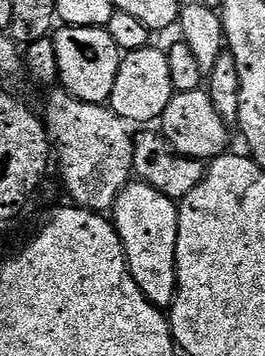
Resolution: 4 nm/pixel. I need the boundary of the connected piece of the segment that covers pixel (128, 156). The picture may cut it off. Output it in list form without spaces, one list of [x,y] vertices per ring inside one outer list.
[[[65,90],[58,91],[41,108],[41,116],[46,123],[47,137],[51,139],[57,164],[59,160],[59,176],[78,207],[100,214],[110,213],[119,191],[129,183],[135,170],[132,133],[127,133],[128,125],[110,107],[81,102]]]

